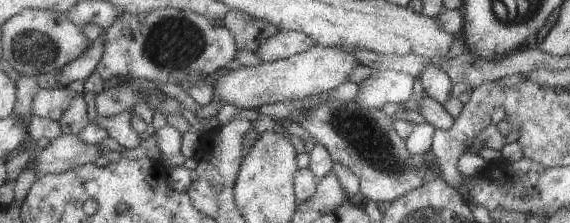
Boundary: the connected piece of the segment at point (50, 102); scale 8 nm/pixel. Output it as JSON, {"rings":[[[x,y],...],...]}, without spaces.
{"rings":[[[68,87],[41,89],[33,101],[34,114],[57,122],[71,108],[75,96],[77,93]]]}

